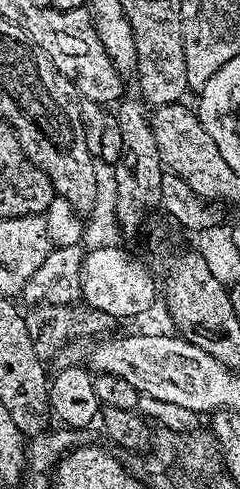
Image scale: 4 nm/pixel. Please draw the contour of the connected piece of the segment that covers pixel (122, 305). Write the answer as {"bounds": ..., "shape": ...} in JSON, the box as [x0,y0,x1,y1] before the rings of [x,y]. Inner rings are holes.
{"bounds":[82,246,158,319],"shape":[[[121,246],[99,248],[84,254],[84,276],[82,278],[82,301],[91,309],[106,311],[106,315],[114,315],[118,319],[124,317],[140,317],[152,304],[158,301],[158,282],[147,264],[142,265],[131,257]]]}

